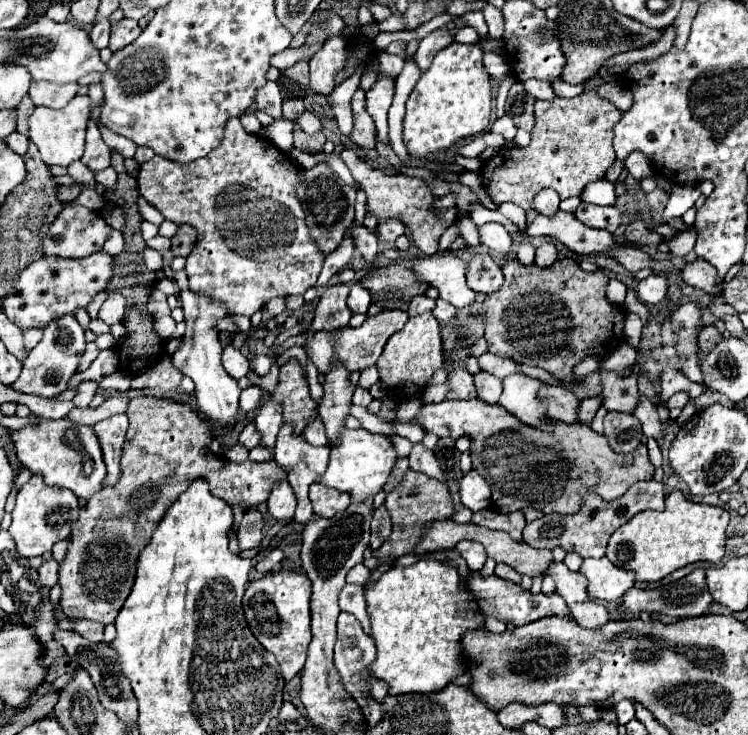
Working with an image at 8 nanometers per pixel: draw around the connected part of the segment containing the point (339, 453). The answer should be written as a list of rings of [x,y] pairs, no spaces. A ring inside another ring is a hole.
[[[343,429],[339,441],[341,441],[339,445],[331,447],[329,467],[327,473],[319,477],[319,483],[349,493],[353,501],[367,501],[375,497],[387,483],[397,461],[397,453],[395,447],[391,445],[391,439],[387,435],[369,433],[367,429],[357,429],[357,431]]]

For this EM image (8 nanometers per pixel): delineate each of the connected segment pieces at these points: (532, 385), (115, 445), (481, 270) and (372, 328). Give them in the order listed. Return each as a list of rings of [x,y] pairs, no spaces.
[[[523,373],[509,375],[503,379],[503,395],[499,399],[499,405],[515,415],[521,423],[551,433],[551,419],[547,417],[547,407],[539,401],[539,387],[543,385],[545,381]]]
[[[113,415],[109,419],[103,419],[93,425],[95,433],[99,435],[99,443],[103,449],[103,459],[107,465],[107,477],[103,479],[103,487],[111,487],[119,481],[121,477],[121,451],[125,443],[125,433],[127,433],[129,421],[127,415]]]
[[[477,253],[467,267],[467,285],[473,291],[493,293],[503,285],[503,271],[487,253]]]
[[[389,309],[381,311],[375,317],[367,317],[365,323],[357,329],[343,327],[333,345],[337,357],[349,371],[363,371],[367,367],[373,367],[383,353],[387,339],[395,331],[399,331],[407,319],[407,313]]]

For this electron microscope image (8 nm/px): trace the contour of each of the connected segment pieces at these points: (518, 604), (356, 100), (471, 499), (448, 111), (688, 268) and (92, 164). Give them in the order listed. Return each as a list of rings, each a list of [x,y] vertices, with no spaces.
[[[479,571],[471,573],[469,579],[467,579],[467,587],[481,597],[481,605],[483,605],[483,613],[485,615],[493,615],[497,617],[499,621],[505,621],[505,623],[511,623],[511,625],[527,625],[527,623],[533,623],[535,619],[541,619],[541,617],[549,617],[549,615],[559,615],[559,617],[567,617],[569,615],[569,609],[567,609],[567,603],[563,601],[563,597],[559,597],[557,593],[553,595],[533,595],[531,591],[525,591],[521,585],[513,583],[513,581],[505,581],[501,577],[481,577]]]
[[[363,89],[355,91],[351,99],[351,107],[353,107],[353,121],[355,121],[351,141],[359,147],[373,149],[375,147],[375,125],[373,125],[373,119],[365,111],[365,91]]]
[[[469,471],[463,476],[459,495],[461,495],[461,503],[469,507],[473,513],[491,507],[491,489],[477,471]]]
[[[451,43],[441,49],[433,65],[421,75],[407,99],[403,121],[403,143],[411,157],[427,157],[449,149],[465,137],[479,135],[487,129],[491,115],[491,77],[483,65],[479,45]]]
[[[697,257],[695,261],[685,263],[685,267],[681,269],[681,279],[683,279],[687,285],[697,287],[697,289],[701,289],[701,291],[705,291],[705,293],[711,295],[713,289],[715,289],[717,269],[715,269],[709,261]]]
[[[89,119],[89,127],[87,127],[87,143],[85,143],[85,155],[81,157],[81,161],[93,171],[101,171],[109,167],[109,159],[111,159],[111,149],[103,143],[99,127],[93,119]]]

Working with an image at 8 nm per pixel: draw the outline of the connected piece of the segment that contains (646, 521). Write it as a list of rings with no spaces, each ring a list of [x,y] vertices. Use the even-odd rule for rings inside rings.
[[[681,491],[667,495],[665,511],[641,511],[621,525],[609,539],[607,557],[621,569],[635,571],[637,581],[655,583],[689,563],[719,563],[725,553],[729,513],[721,507],[693,503]]]

